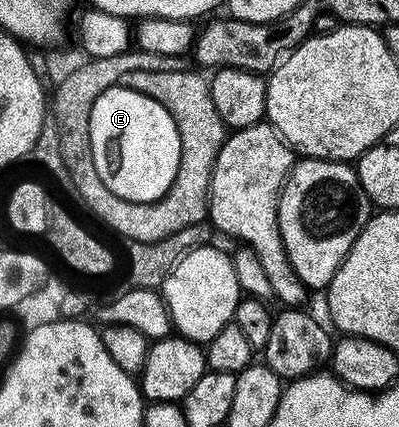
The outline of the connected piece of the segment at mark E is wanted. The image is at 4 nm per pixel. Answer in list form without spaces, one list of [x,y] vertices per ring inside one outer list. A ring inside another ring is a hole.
[[[117,86],[100,96],[92,112],[92,151],[100,178],[104,178],[104,186],[108,186],[114,196],[133,204],[151,204],[164,198],[178,177],[181,164],[180,130],[172,114],[168,114],[166,107],[157,98],[145,96],[135,88]]]

